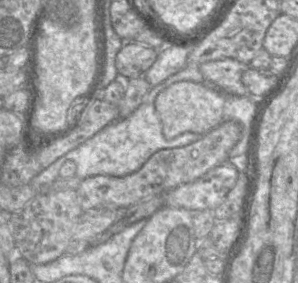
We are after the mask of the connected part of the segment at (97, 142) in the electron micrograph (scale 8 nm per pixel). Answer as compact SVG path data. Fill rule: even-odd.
M186 64L184 68L169 76L163 82L150 87L137 109L126 118L119 118L106 125L103 129L80 144L75 149L59 157L47 168L34 176L29 184L32 186L48 185L59 177L59 170L66 160L72 160L76 164L76 173L80 179L85 179L94 175L108 175L122 177L137 171L148 158L161 149L183 147L201 138L198 133L185 132L171 140L167 140L161 130L161 121L154 107L156 96L170 86L179 81L192 81L203 86L219 90L212 82L206 81L199 72L200 64Z

